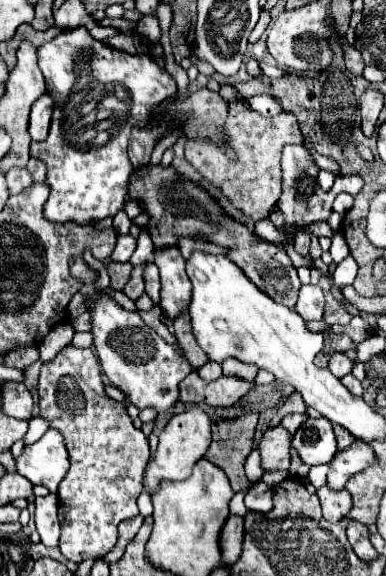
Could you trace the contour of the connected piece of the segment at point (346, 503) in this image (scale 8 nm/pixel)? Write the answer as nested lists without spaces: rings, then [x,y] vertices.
[[[322,486],[316,494],[318,494],[320,502],[322,502],[324,518],[330,520],[330,522],[338,522],[352,508],[352,498],[350,498],[350,494],[346,490],[332,490],[332,488]]]

